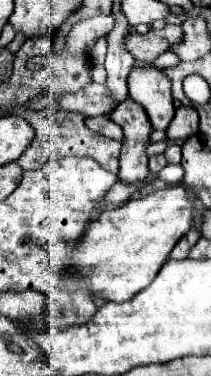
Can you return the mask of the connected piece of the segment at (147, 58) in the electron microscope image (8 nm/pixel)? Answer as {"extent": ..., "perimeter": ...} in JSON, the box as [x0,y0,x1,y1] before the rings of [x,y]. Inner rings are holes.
{"extent":[124,24,180,62],"perimeter":[[[164,24],[164,28],[150,28],[146,34],[130,32],[124,40],[126,50],[142,62],[152,62],[152,58],[158,58],[162,52],[172,46],[172,42],[180,40],[180,26]]]}

